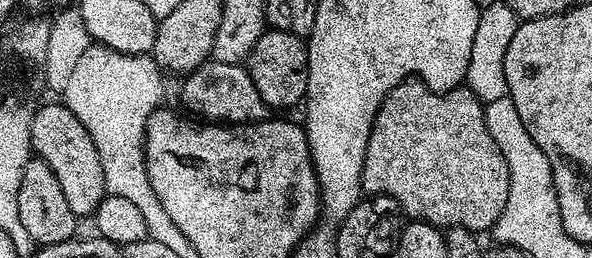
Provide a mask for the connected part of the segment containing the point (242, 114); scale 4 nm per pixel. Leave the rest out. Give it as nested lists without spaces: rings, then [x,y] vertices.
[[[214,58],[206,60],[192,72],[186,73],[183,84],[183,104],[188,113],[217,124],[255,124],[268,119],[267,103],[257,94],[251,75],[243,64],[230,64]]]

